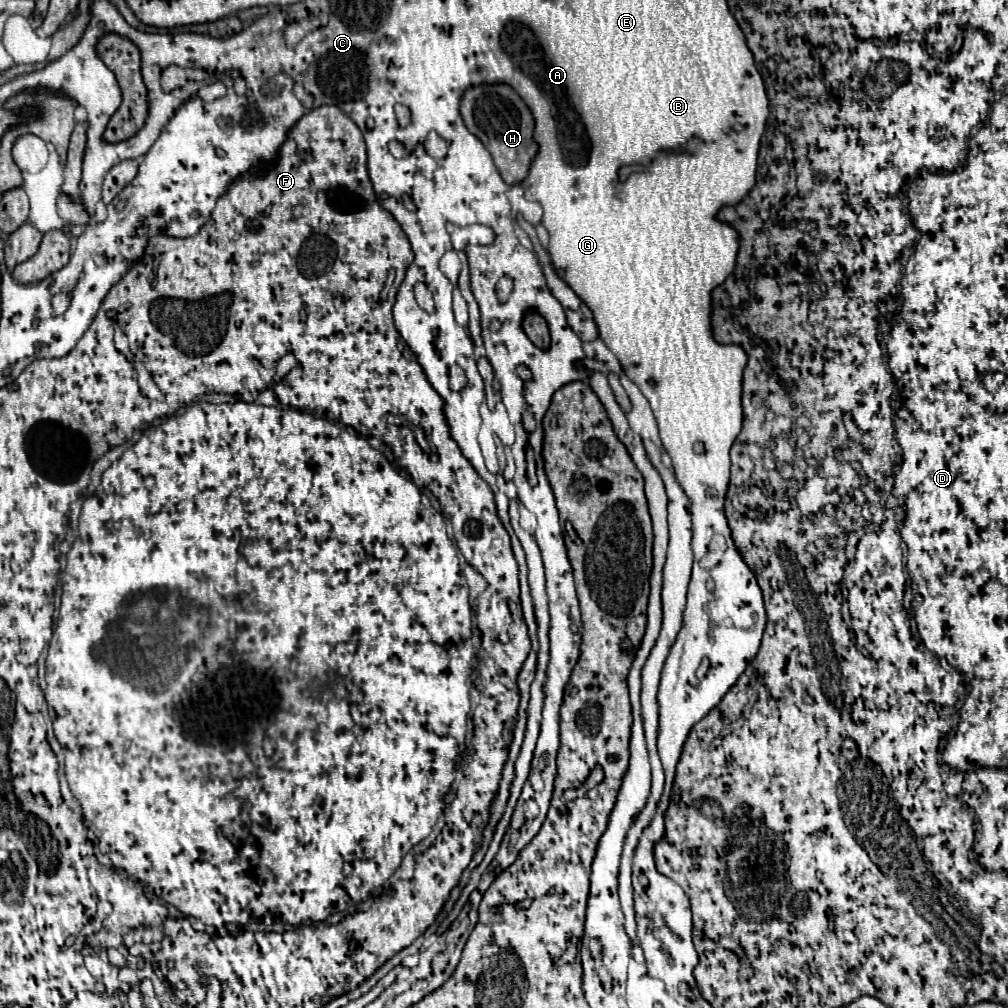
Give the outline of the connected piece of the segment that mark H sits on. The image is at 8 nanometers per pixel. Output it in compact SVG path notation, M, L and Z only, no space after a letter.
M508 84L472 86L462 98L460 114L464 114L466 128L492 154L504 182L510 186L522 182L530 172L534 156L538 154L538 144L534 140L534 118L524 100Z

